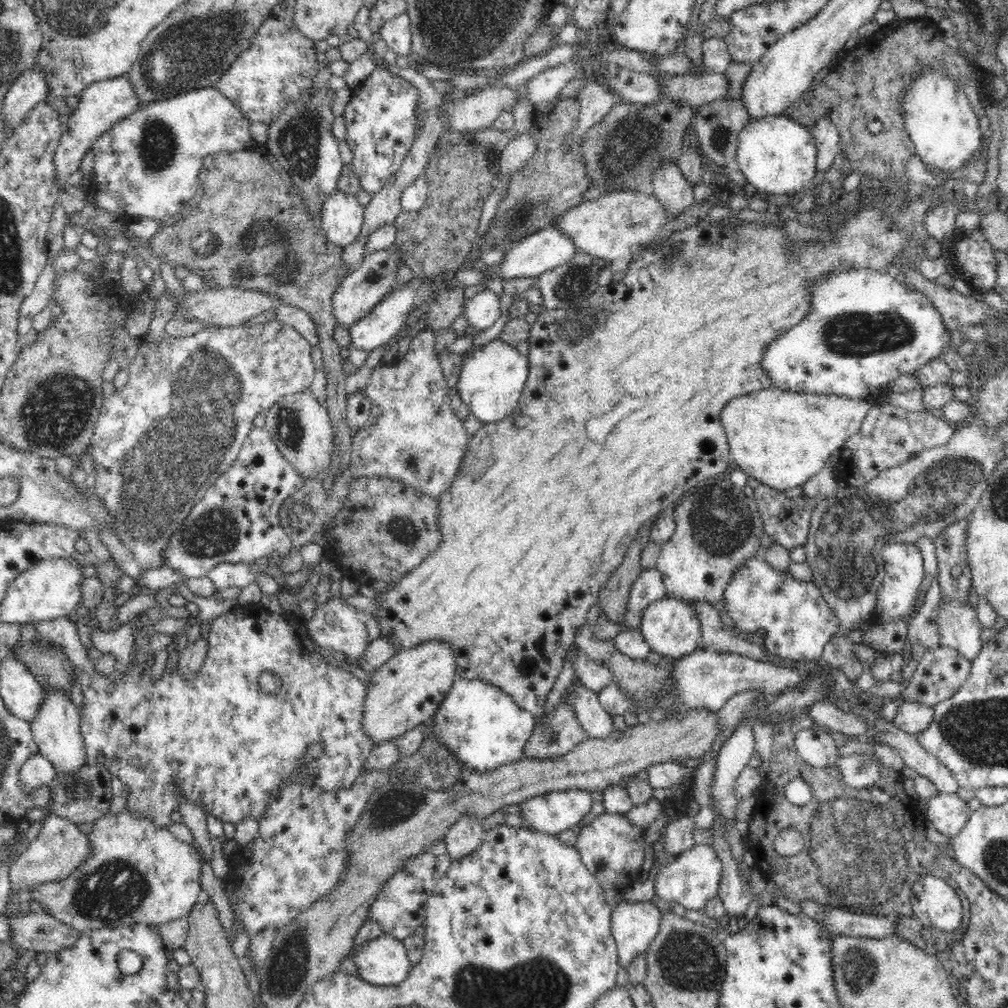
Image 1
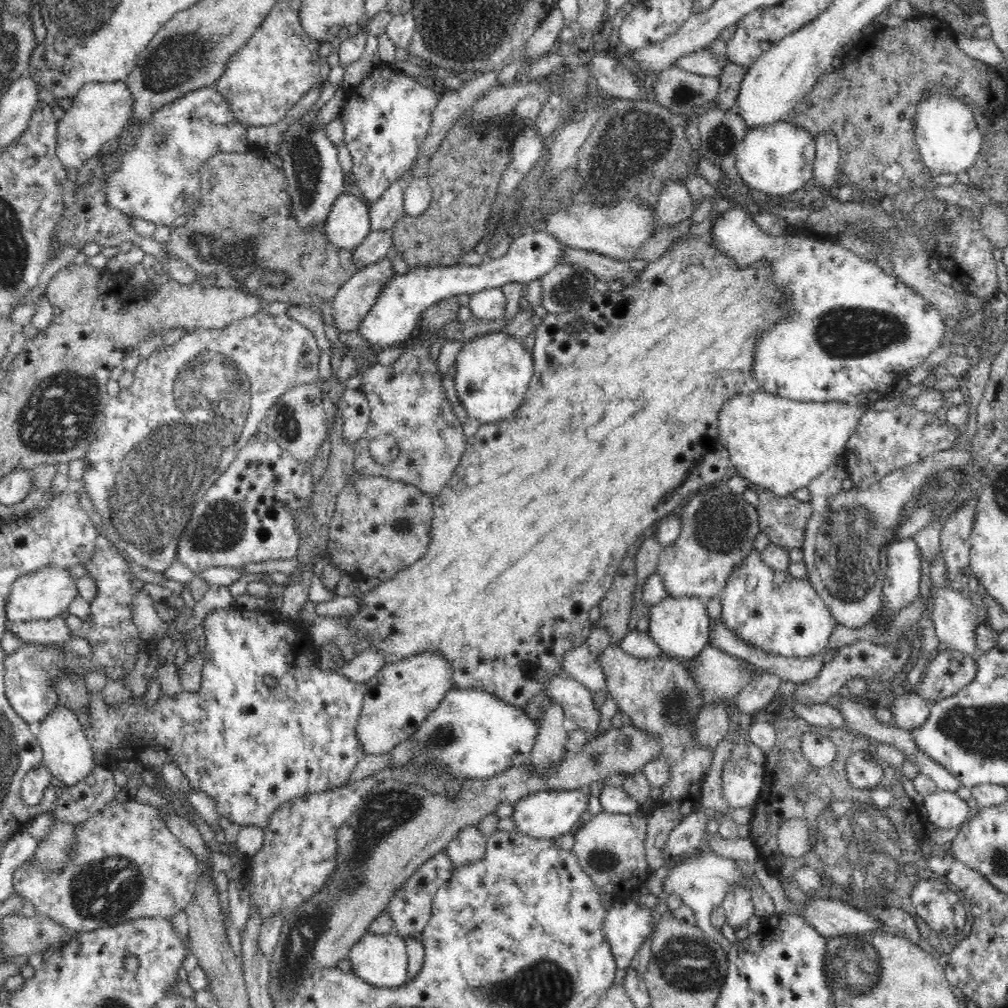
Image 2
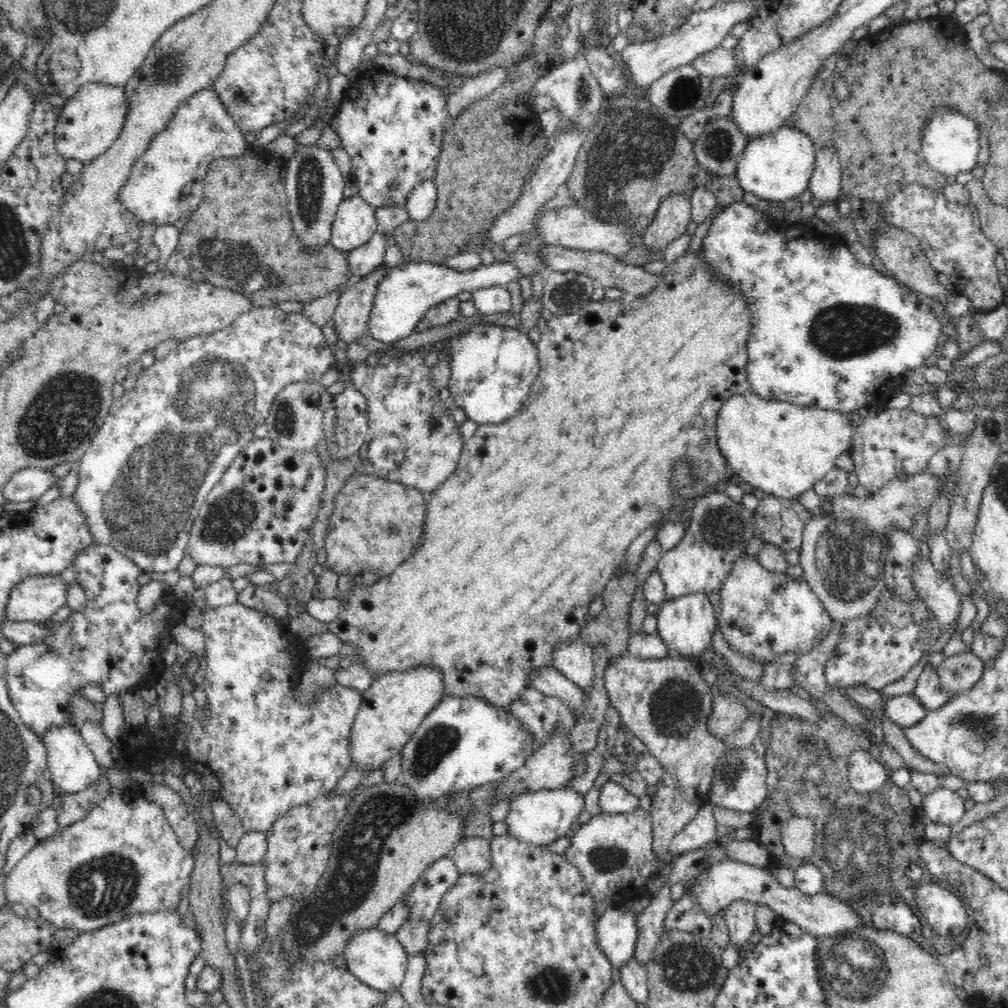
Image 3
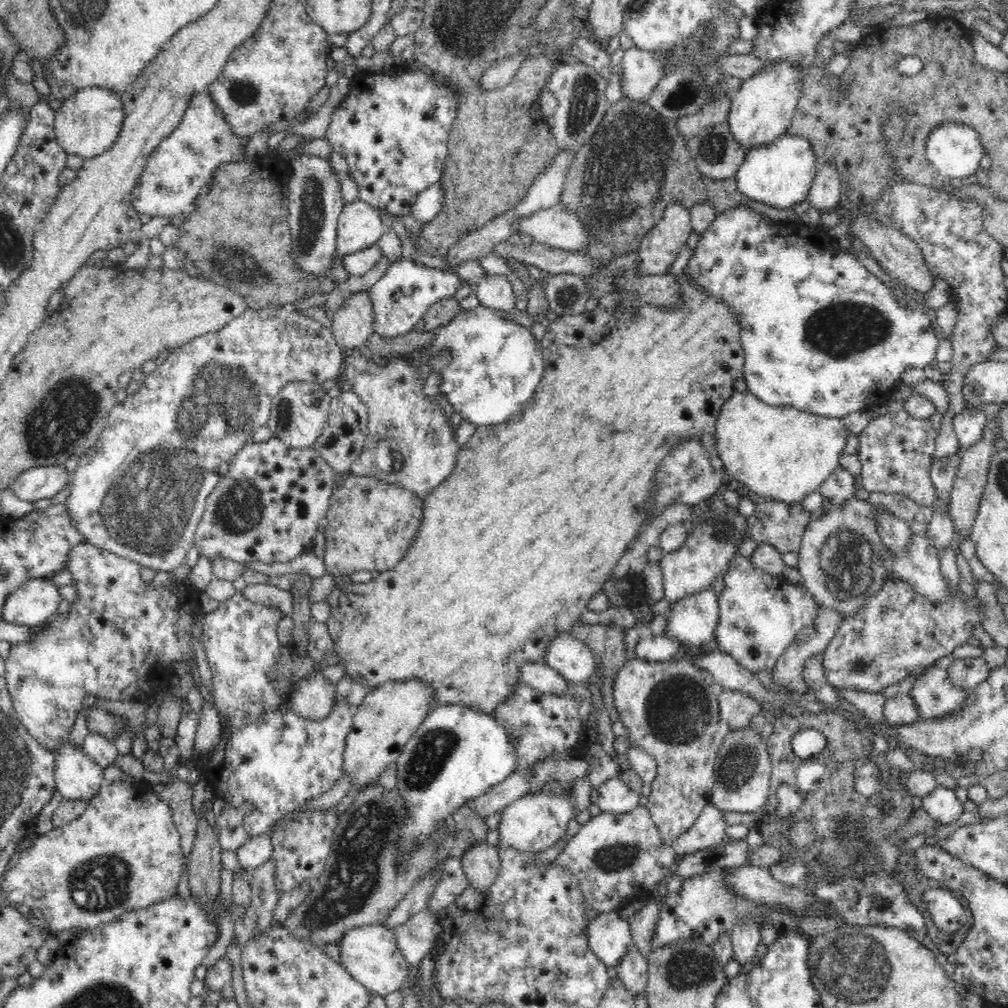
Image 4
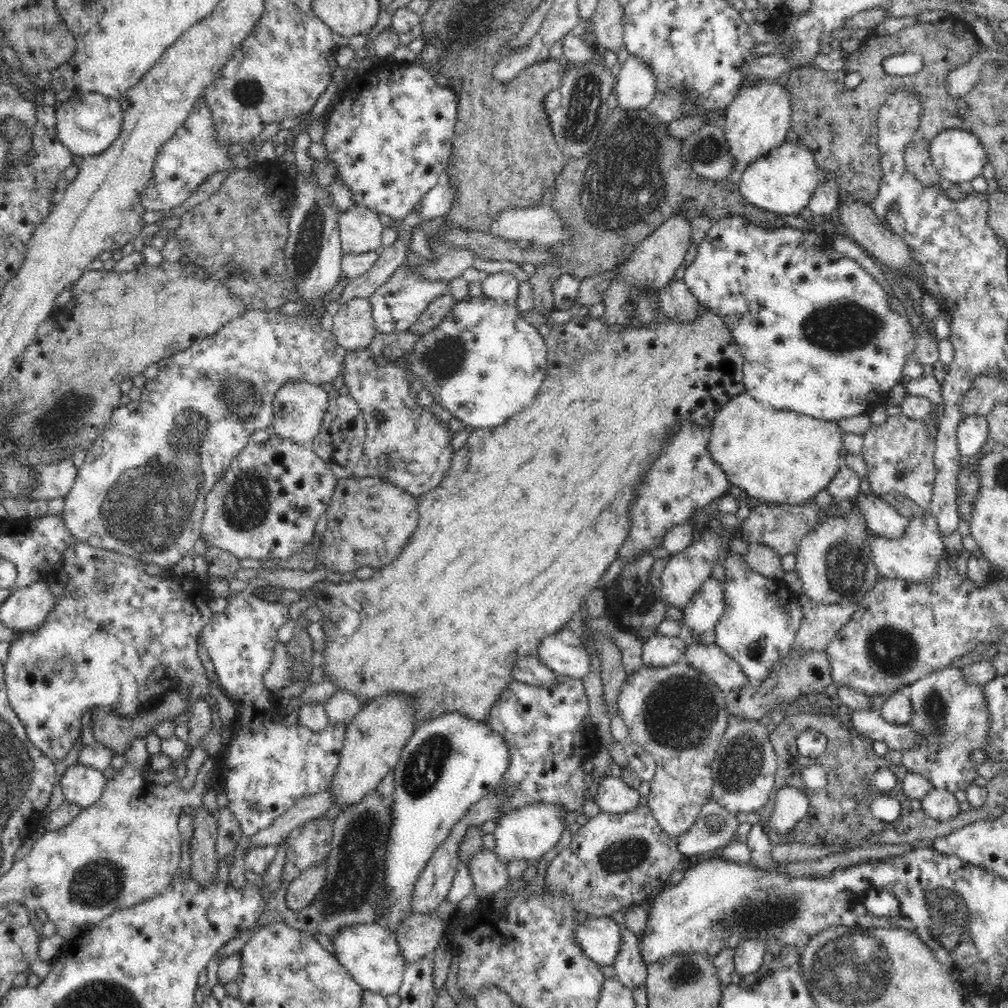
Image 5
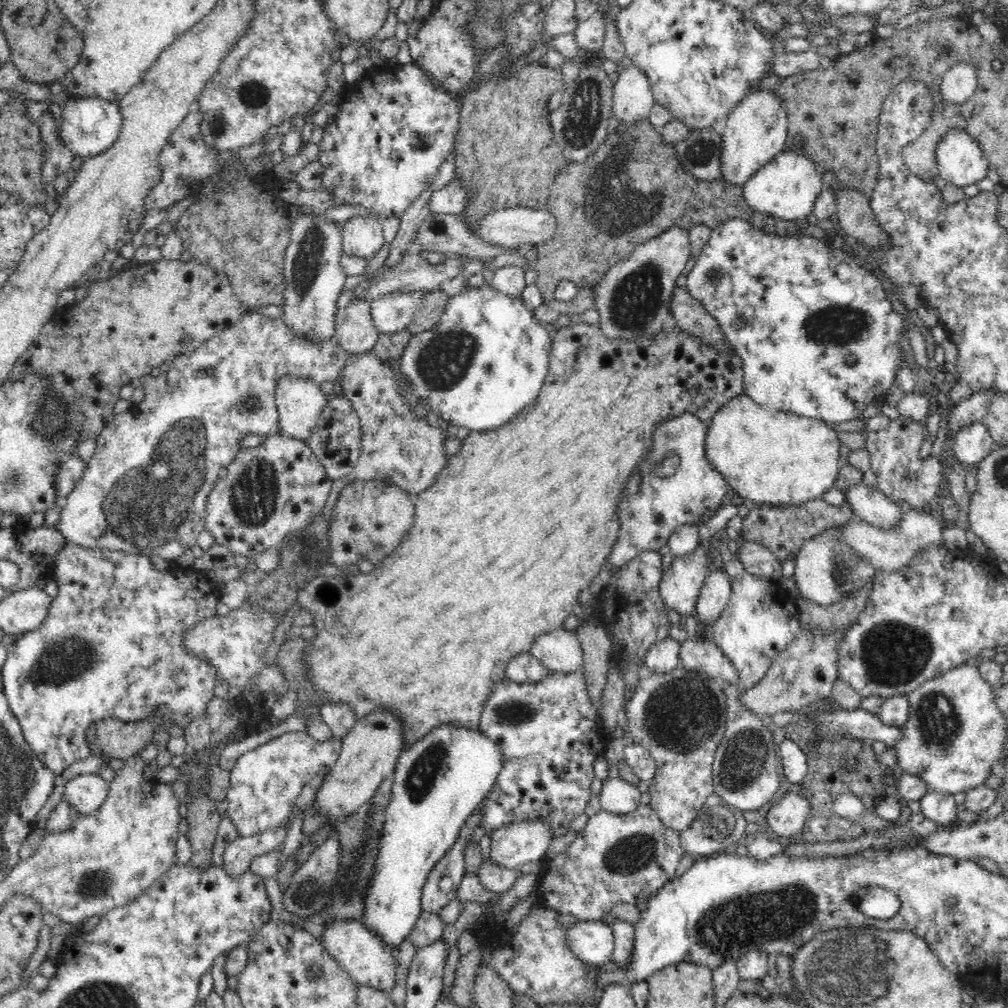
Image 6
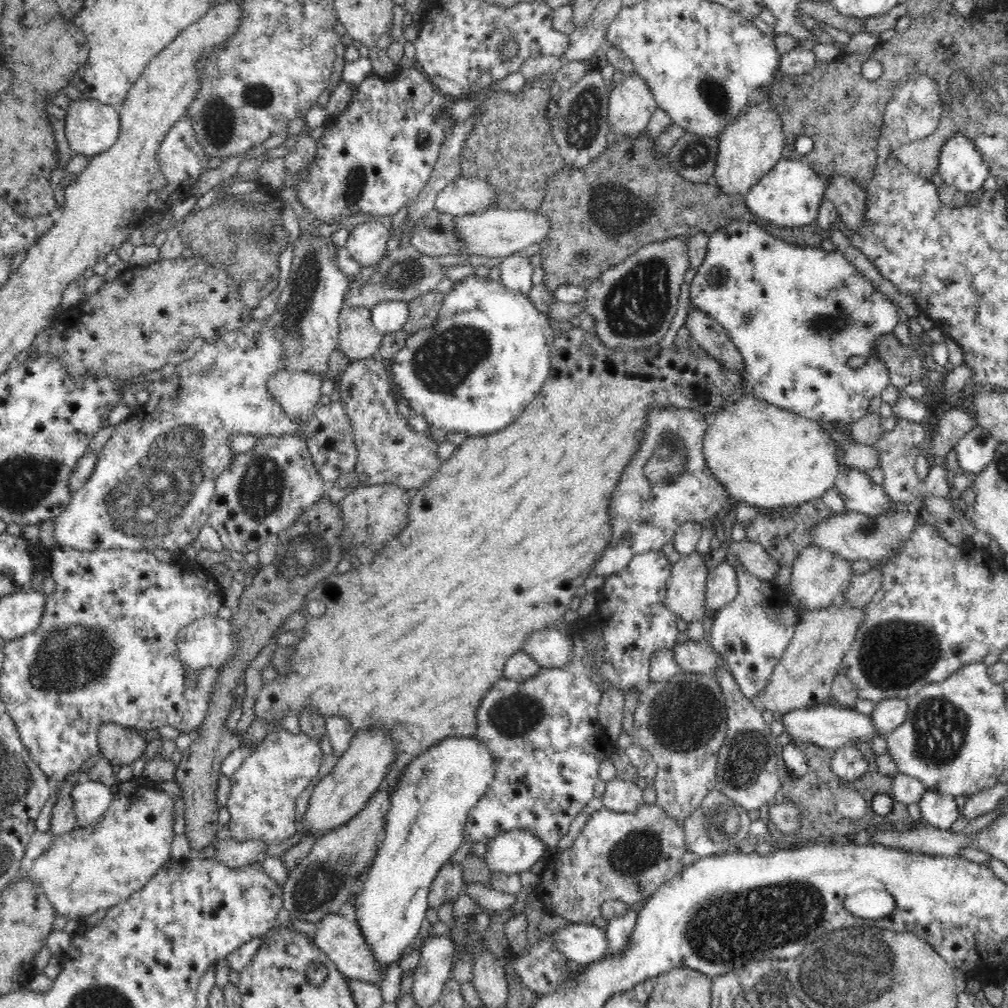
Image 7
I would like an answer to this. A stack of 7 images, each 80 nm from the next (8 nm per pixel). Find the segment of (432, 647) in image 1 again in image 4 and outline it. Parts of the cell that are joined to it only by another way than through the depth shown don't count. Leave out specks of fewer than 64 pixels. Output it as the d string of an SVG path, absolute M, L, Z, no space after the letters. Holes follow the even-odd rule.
M420 680L388 681L368 691L362 704L354 710L353 724L346 740L342 776L350 777L352 786L368 788L392 764L420 728L431 711L434 687Z

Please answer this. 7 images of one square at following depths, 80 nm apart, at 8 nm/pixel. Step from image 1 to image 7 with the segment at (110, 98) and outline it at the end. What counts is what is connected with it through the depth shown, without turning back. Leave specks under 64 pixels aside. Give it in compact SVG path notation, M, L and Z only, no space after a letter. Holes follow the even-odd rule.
M77 98L65 111L66 140L73 154L92 158L116 144L121 132L121 121L120 113L114 105L104 104L96 99Z

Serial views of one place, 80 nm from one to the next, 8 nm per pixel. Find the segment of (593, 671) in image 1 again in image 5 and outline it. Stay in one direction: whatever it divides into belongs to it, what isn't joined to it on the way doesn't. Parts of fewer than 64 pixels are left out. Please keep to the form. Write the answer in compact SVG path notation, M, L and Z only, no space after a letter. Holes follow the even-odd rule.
M567 628L542 640L535 654L554 675L582 680L591 670L586 649L580 638Z

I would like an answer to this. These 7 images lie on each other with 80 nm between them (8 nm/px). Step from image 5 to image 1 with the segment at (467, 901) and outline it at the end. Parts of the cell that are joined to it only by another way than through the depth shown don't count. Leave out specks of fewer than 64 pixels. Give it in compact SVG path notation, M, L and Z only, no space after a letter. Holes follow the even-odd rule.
M468 815L461 816L452 824L444 839L447 851L453 860L468 856L479 844L482 844L487 831L483 825L485 821L478 816Z

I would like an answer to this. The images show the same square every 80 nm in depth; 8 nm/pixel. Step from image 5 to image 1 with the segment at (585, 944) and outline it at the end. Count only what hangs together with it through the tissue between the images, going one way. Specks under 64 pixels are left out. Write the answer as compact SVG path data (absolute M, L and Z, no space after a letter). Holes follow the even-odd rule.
M622 899L612 910L610 930L616 947L620 968L627 969L640 954L647 951L660 928L662 911L652 901L626 902Z

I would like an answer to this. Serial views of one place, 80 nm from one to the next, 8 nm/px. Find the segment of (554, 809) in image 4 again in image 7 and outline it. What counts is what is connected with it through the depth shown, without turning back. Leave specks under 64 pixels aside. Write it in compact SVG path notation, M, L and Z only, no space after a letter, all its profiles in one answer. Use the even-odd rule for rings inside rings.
M528 830L501 832L486 842L486 865L491 871L520 874L530 871L538 860L546 859L547 847Z

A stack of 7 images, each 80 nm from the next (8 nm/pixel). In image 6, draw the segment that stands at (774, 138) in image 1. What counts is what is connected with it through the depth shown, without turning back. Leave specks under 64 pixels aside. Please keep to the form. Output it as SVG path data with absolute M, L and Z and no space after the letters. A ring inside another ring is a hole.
M780 152L777 156L774 156L773 160L766 166L762 166L760 170L751 176L750 180L743 186L743 198L752 206L755 211L762 211L768 215L774 215L782 220L798 220L799 222L806 222L807 216L813 212L814 204L816 204L816 198L818 194L822 192L824 185L822 184L822 174L817 172L812 160L808 159L801 152Z

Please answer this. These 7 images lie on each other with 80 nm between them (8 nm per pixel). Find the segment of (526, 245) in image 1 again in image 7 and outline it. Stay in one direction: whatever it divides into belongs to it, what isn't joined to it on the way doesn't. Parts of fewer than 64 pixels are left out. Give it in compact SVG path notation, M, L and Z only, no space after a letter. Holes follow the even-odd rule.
M402 299L382 300L371 308L371 319L381 335L398 332L408 320L410 305Z

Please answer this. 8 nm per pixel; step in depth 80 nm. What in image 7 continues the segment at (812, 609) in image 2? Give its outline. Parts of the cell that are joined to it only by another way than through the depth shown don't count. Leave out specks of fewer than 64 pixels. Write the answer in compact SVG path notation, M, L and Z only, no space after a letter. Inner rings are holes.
M744 565L734 566L734 570L738 579L737 596L716 612L715 617L710 618L709 644L722 656L735 682L751 700L770 682L774 668L794 638L799 624L799 612L794 610L794 604L790 604L788 590L782 590L771 580L762 580L750 574Z

